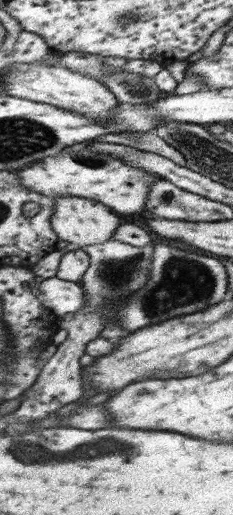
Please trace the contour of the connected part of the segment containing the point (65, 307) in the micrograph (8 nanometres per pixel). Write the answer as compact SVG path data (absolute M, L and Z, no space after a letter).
M56 276L41 280L39 290L41 303L60 316L81 310L87 302L82 283L67 281Z

